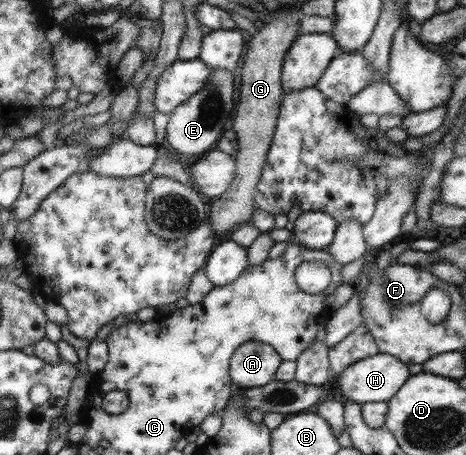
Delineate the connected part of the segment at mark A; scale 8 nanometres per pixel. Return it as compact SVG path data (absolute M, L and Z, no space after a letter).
M249 341L246 344L239 345L230 359L231 383L234 388L238 389L262 387L275 379L275 372L279 369L282 361L283 358L279 356L277 351L264 342Z

